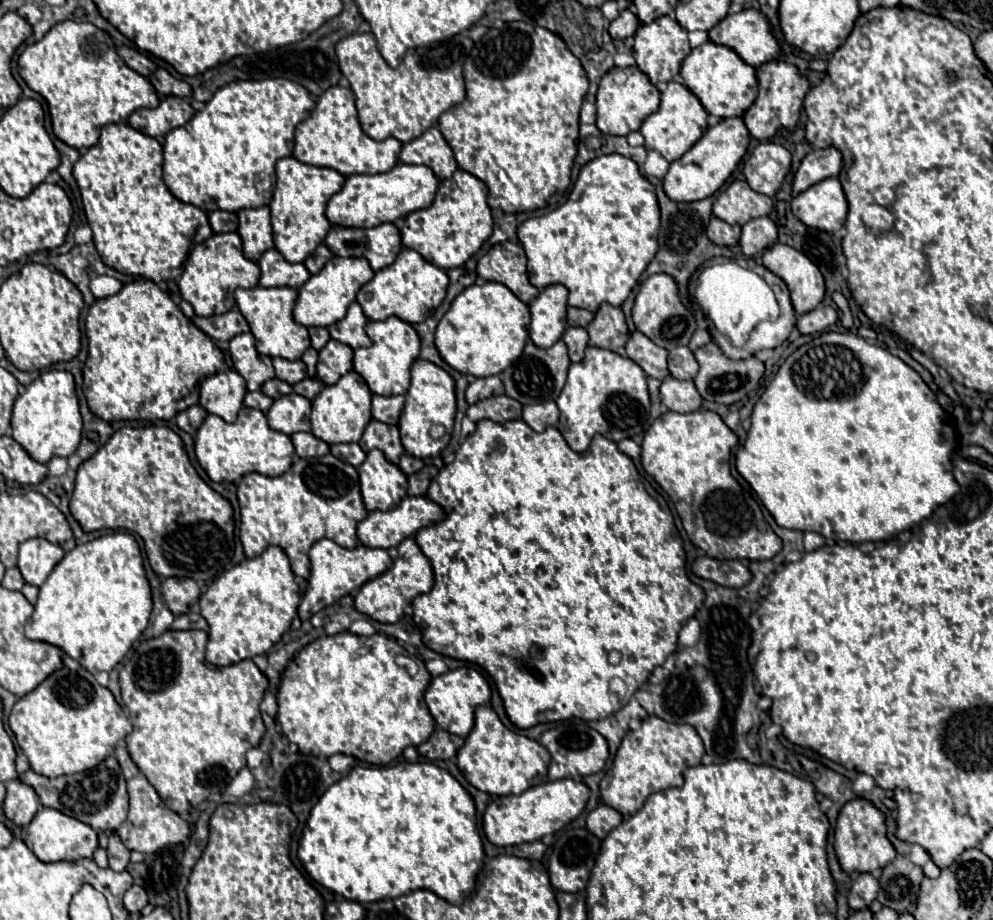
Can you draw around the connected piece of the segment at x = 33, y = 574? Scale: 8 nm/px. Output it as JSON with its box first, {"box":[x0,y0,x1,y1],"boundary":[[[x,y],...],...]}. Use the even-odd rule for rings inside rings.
{"box":[18,539,64,585],"boundary":[[[28,539],[20,545],[18,569],[26,583],[42,585],[56,563],[64,557],[64,549],[46,539]]]}

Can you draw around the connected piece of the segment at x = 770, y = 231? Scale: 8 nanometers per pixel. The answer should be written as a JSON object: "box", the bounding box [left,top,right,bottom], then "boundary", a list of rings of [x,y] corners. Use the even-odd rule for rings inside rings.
{"box":[740,217,778,257],"boundary":[[[758,217],[748,221],[742,227],[742,237],[740,237],[740,247],[744,255],[752,257],[756,253],[762,253],[766,247],[774,245],[778,239],[778,227],[770,217]]]}

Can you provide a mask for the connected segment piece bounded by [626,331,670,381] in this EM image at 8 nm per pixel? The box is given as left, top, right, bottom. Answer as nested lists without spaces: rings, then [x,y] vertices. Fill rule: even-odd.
[[[634,331],[626,343],[626,353],[628,357],[638,363],[648,377],[656,379],[666,379],[670,377],[668,373],[668,351],[664,347],[658,347],[654,341],[644,337],[644,333]]]

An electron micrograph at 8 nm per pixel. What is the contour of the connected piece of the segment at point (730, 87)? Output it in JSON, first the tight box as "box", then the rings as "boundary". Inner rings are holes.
{"box":[680,41,758,117],"boundary":[[[712,41],[696,47],[684,59],[680,75],[686,87],[700,99],[704,109],[716,117],[740,117],[752,105],[758,93],[756,69],[738,57],[738,53],[726,45],[716,45]]]}

